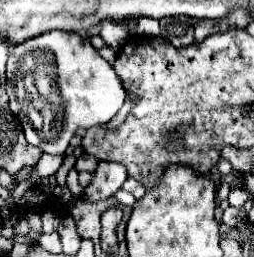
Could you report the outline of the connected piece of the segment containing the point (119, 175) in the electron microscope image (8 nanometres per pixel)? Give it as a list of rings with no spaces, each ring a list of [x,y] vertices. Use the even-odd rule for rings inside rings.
[[[99,163],[93,171],[93,179],[89,187],[85,189],[85,197],[89,201],[107,199],[117,193],[117,189],[125,183],[127,171],[121,167],[121,163]]]

